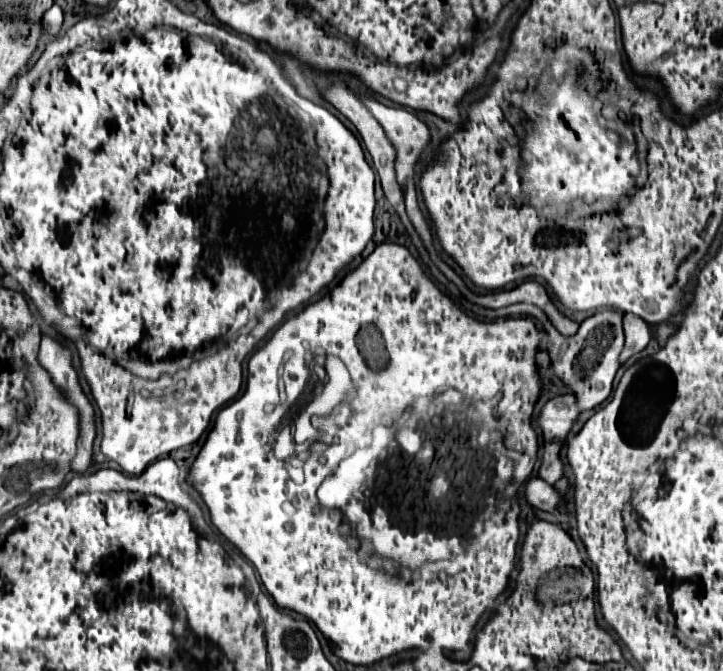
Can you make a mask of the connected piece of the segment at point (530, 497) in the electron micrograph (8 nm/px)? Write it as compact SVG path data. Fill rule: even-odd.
M539 477L537 479L529 479L527 481L527 487L525 487L525 493L527 493L527 501L535 507L535 509L541 509L541 511L555 511L561 503L561 495L557 493L555 487L551 487L549 483L541 481Z

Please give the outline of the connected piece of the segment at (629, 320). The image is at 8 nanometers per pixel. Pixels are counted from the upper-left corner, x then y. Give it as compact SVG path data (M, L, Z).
M625 313L623 329L625 329L625 347L621 353L621 363L625 363L635 353L643 351L651 341L651 327L647 321L641 321L641 317L633 317L631 313Z

